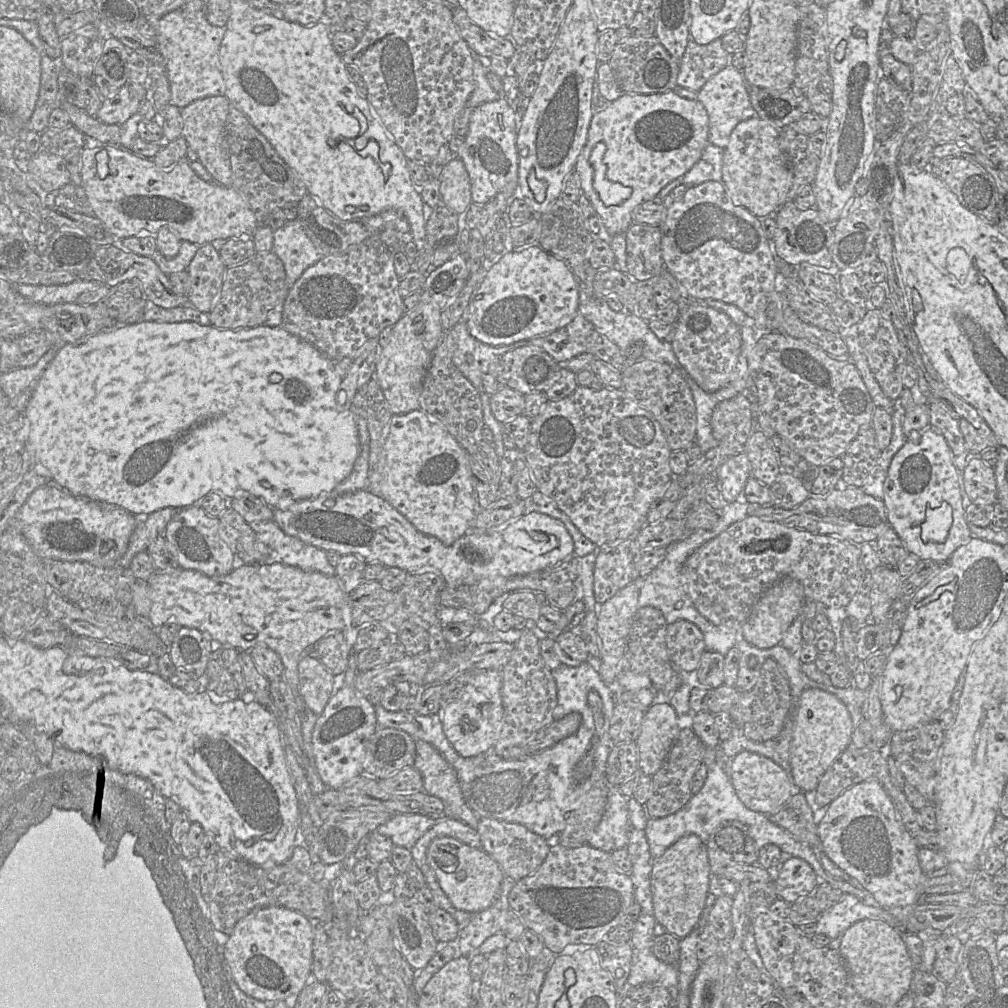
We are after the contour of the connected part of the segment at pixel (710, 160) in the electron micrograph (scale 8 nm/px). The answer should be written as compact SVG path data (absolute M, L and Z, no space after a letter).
M708 144L700 159L682 176L682 184L692 187L706 181L721 182L723 154L723 148Z

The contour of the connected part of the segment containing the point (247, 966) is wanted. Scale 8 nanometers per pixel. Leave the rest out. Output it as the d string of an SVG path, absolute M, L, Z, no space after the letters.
M281 906L259 908L241 919L224 945L238 987L268 1004L295 998L312 978L313 926L303 914Z

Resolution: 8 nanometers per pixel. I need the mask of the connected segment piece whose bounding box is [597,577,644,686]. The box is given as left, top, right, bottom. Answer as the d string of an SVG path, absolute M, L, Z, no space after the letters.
M637 577L633 582L619 590L613 597L599 606L597 617L597 635L600 651L600 669L598 674L603 682L611 686L623 668L623 659L633 617L639 609L639 590L644 577Z

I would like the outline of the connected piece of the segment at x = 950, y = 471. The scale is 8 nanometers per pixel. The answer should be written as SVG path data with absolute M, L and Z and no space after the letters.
M926 428L919 442L906 441L894 455L884 483L882 499L887 519L907 551L920 560L946 562L971 537L960 492L958 468L944 436Z

